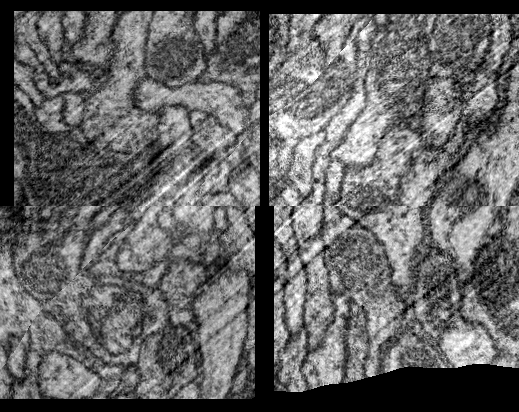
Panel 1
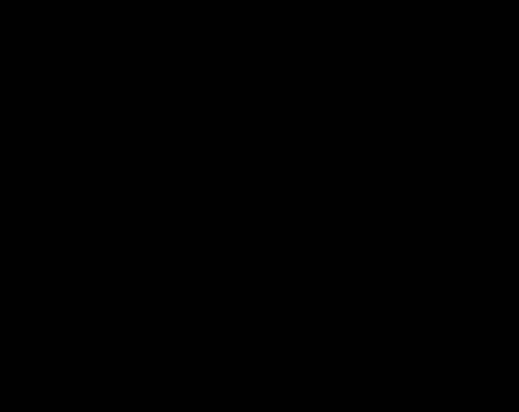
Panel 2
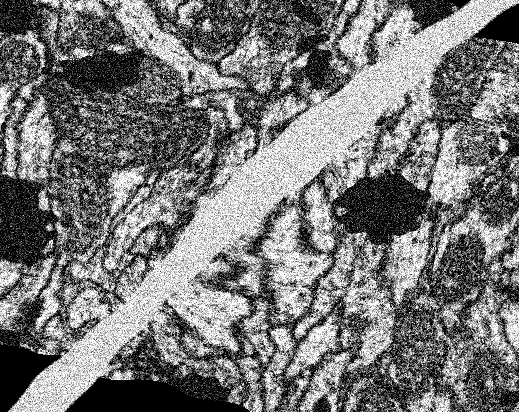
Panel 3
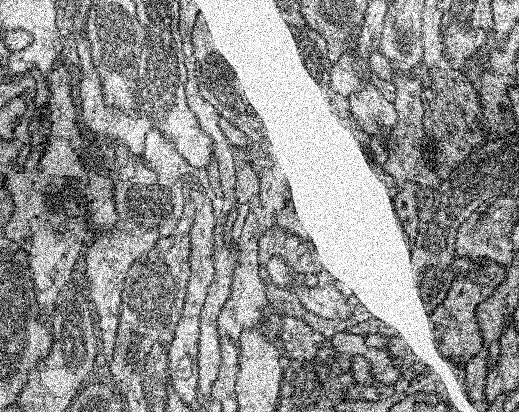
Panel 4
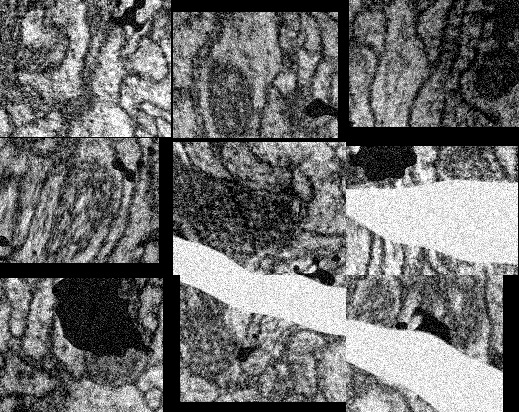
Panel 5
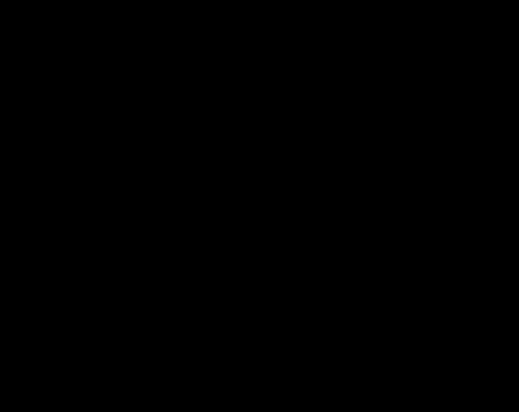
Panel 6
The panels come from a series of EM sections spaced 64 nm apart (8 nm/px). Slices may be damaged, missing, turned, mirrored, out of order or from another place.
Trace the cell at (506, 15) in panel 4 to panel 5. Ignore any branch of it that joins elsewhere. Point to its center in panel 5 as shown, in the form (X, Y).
(0, 335)

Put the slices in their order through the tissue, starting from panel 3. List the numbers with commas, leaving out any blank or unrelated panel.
3, 5, 1, 4

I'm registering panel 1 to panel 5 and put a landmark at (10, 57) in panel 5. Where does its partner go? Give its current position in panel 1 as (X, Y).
(424, 49)

